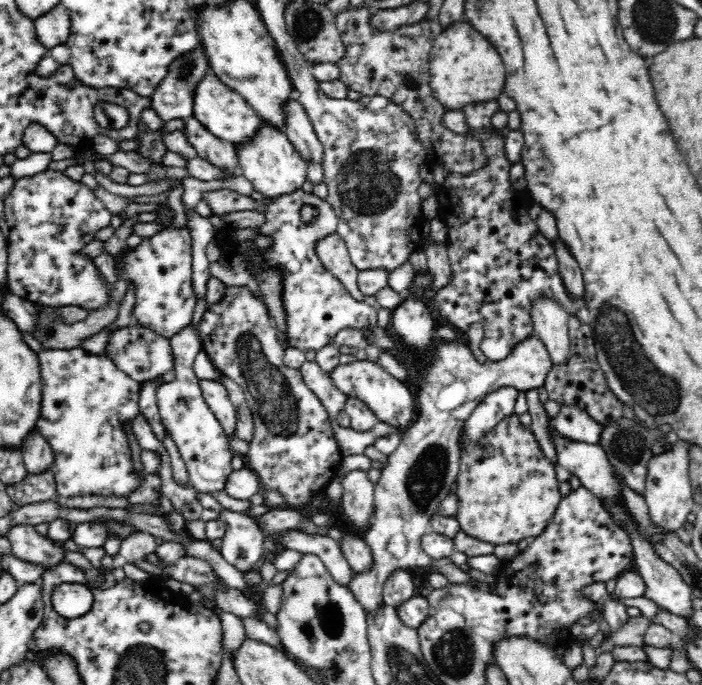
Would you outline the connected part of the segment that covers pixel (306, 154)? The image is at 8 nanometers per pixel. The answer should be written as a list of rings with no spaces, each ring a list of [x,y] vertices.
[[[292,98],[283,104],[285,133],[296,151],[308,162],[321,162],[324,159],[324,147],[316,137],[313,124],[305,108]]]

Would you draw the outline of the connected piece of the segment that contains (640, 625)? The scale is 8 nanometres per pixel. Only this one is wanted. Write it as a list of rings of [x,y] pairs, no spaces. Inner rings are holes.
[[[641,615],[637,618],[629,618],[626,624],[622,624],[612,636],[608,637],[595,652],[612,652],[616,646],[638,646],[642,648],[645,644],[645,635],[651,626],[651,620]]]

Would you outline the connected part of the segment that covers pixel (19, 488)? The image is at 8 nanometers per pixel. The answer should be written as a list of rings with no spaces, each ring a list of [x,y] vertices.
[[[48,469],[41,473],[28,473],[22,482],[6,486],[8,497],[21,507],[50,500],[59,501],[54,473]]]

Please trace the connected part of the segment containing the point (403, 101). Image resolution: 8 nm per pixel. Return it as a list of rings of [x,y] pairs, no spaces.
[[[352,7],[335,16],[335,24],[341,35],[346,54],[336,62],[340,68],[340,81],[350,91],[360,92],[363,96],[385,96],[407,112],[415,125],[415,133],[426,152],[426,162],[433,166],[442,164],[445,176],[456,172],[468,175],[486,166],[484,146],[480,140],[452,132],[442,125],[446,108],[432,94],[429,72],[430,54],[435,39],[445,30],[438,20],[422,20],[416,25],[401,26],[396,31],[380,32],[372,28],[370,18],[372,8]]]

